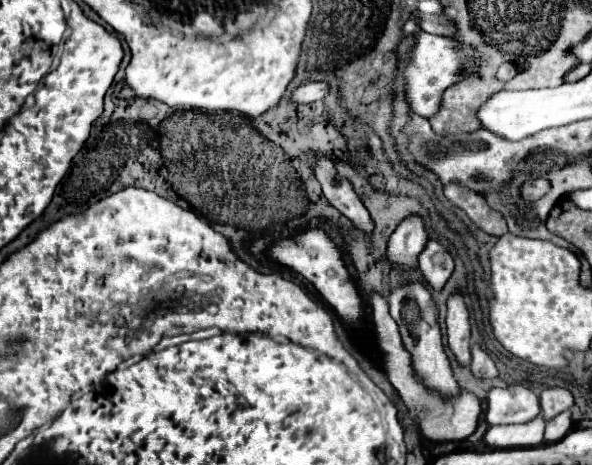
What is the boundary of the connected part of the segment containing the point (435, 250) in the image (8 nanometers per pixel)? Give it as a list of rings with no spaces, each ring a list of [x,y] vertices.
[[[428,240],[424,252],[420,254],[420,272],[426,284],[438,292],[444,288],[446,280],[452,276],[454,260],[436,240]]]

